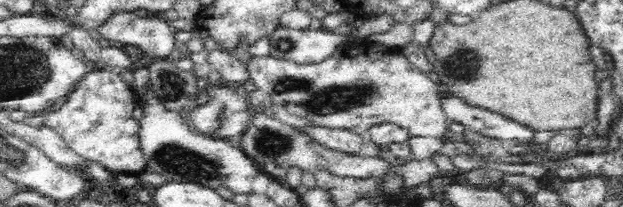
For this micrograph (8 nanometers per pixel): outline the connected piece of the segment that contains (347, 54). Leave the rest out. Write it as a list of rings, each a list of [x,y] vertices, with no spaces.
[[[368,39],[361,40],[351,40],[348,43],[341,44],[341,47],[338,48],[328,59],[321,61],[320,63],[300,65],[292,60],[287,59],[278,59],[270,56],[252,56],[247,61],[247,68],[249,71],[250,82],[253,86],[256,86],[258,90],[268,93],[272,97],[274,103],[278,103],[284,106],[289,112],[292,112],[294,115],[300,117],[305,117],[309,123],[319,126],[326,126],[329,128],[346,128],[352,130],[352,132],[357,134],[362,134],[369,127],[373,125],[380,125],[383,123],[393,123],[403,127],[411,137],[449,137],[447,131],[447,116],[444,113],[444,108],[441,102],[441,93],[440,93],[440,83],[436,80],[430,79],[427,73],[420,70],[414,64],[410,63],[408,57],[404,55],[401,48],[396,46],[385,46],[378,42],[372,42]]]

